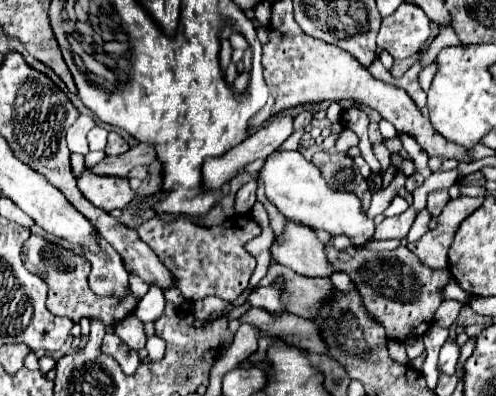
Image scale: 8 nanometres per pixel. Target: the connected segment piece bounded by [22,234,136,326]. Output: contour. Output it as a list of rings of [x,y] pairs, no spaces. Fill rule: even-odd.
[[[30,236],[24,246],[22,246],[22,262],[30,272],[36,272],[38,276],[42,276],[48,282],[48,308],[50,312],[54,312],[56,316],[68,316],[74,322],[78,322],[82,316],[86,318],[94,318],[100,316],[104,320],[104,324],[112,326],[116,322],[120,322],[124,316],[130,314],[130,308],[134,308],[134,296],[126,296],[122,302],[114,300],[114,298],[106,298],[102,300],[100,296],[96,296],[90,288],[88,288],[88,274],[90,274],[90,262],[82,256],[76,256],[64,248],[58,248],[54,244],[50,244],[48,240],[44,240],[42,236]]]

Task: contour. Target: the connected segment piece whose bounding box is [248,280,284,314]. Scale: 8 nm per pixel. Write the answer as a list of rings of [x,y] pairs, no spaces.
[[[280,280],[270,288],[254,288],[248,296],[248,304],[280,314],[280,312],[284,312],[284,306],[280,304],[280,290],[282,290]]]

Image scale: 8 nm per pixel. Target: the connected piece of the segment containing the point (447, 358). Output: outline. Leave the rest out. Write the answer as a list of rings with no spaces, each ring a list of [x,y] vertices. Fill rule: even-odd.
[[[454,336],[446,340],[446,344],[440,350],[440,358],[438,358],[438,372],[442,374],[456,374],[456,362],[460,356],[460,348],[454,342]]]

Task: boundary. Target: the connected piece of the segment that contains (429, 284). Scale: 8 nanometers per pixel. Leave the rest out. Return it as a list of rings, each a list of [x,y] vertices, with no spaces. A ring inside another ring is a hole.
[[[328,244],[326,256],[330,266],[350,276],[364,300],[366,310],[374,318],[378,318],[380,324],[386,328],[386,334],[396,340],[408,340],[426,334],[426,330],[432,326],[434,312],[442,304],[444,288],[452,280],[448,268],[426,268],[406,246],[398,246],[396,250],[370,252],[356,246],[336,250],[332,244]]]

